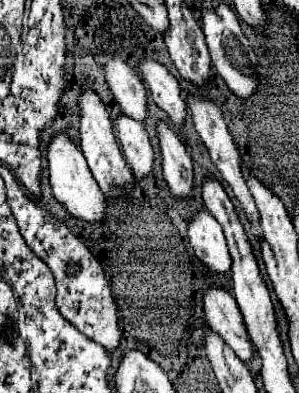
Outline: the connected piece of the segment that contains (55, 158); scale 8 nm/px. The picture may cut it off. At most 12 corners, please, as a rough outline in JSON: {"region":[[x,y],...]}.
{"region":[[68,134],[46,146],[50,186],[76,218],[106,208],[84,154]]}

